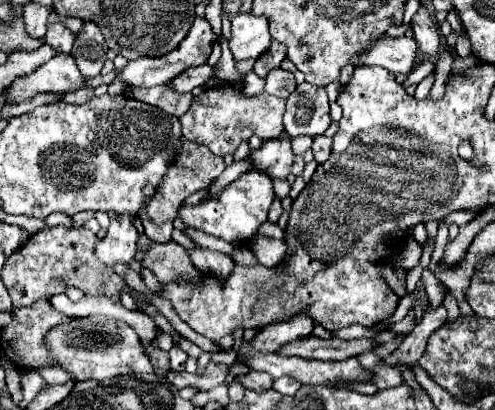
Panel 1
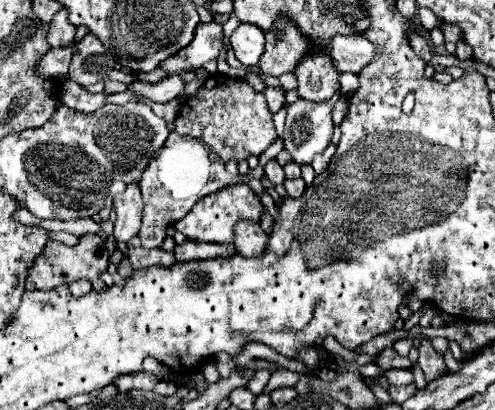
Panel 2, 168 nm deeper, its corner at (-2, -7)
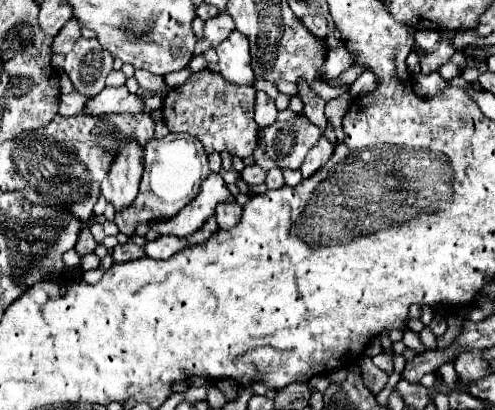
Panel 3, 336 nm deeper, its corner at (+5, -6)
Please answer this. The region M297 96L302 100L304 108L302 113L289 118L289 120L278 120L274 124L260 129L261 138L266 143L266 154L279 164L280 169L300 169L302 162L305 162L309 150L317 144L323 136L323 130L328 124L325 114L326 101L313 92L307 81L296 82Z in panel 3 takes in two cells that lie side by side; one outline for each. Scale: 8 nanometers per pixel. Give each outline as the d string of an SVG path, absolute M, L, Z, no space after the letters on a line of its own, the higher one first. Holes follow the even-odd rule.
M300 80L296 84L299 91L297 96L299 96L304 105L303 115L309 118L314 125L317 125L318 129L323 131L328 124L325 114L326 101L313 92L307 81Z
M303 113L289 120L278 120L260 129L266 143L266 154L279 164L280 169L300 169L309 150L323 136L323 131Z

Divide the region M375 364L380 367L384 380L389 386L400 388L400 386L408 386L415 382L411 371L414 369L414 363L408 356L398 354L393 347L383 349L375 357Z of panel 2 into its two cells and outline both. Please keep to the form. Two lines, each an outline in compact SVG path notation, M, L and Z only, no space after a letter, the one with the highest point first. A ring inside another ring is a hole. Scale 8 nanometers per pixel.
M388 347L388 349L383 349L375 357L375 364L380 367L381 372L389 371L389 369L414 369L414 363L409 359L408 356L401 356L396 352L393 347Z
M389 369L389 371L383 372L384 380L387 381L387 385L396 386L408 386L408 384L414 384L415 380L412 375L412 371L405 369Z

